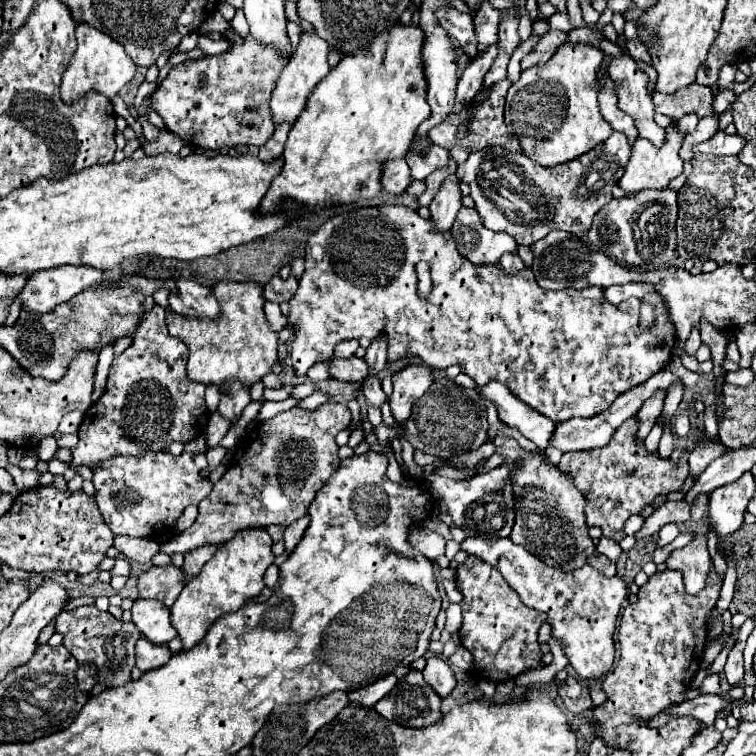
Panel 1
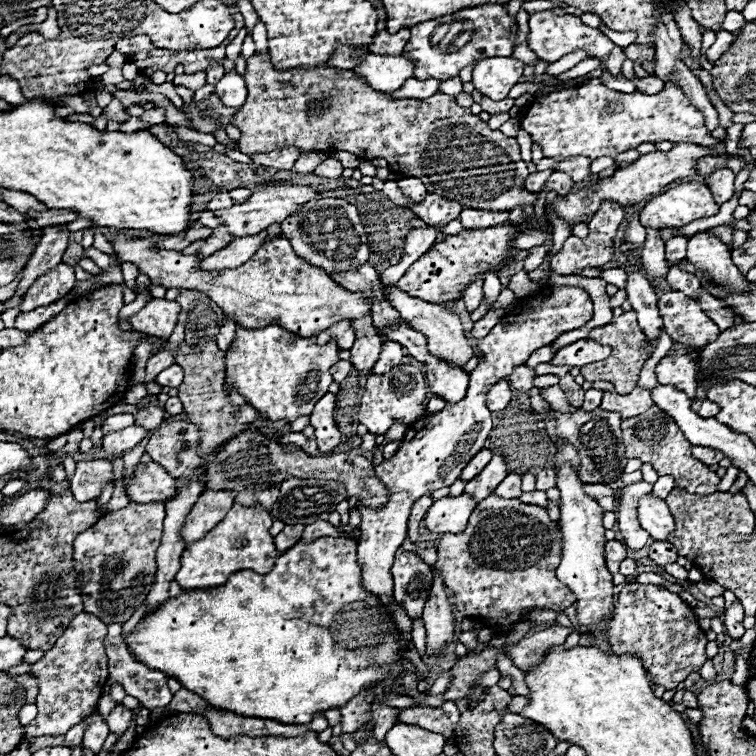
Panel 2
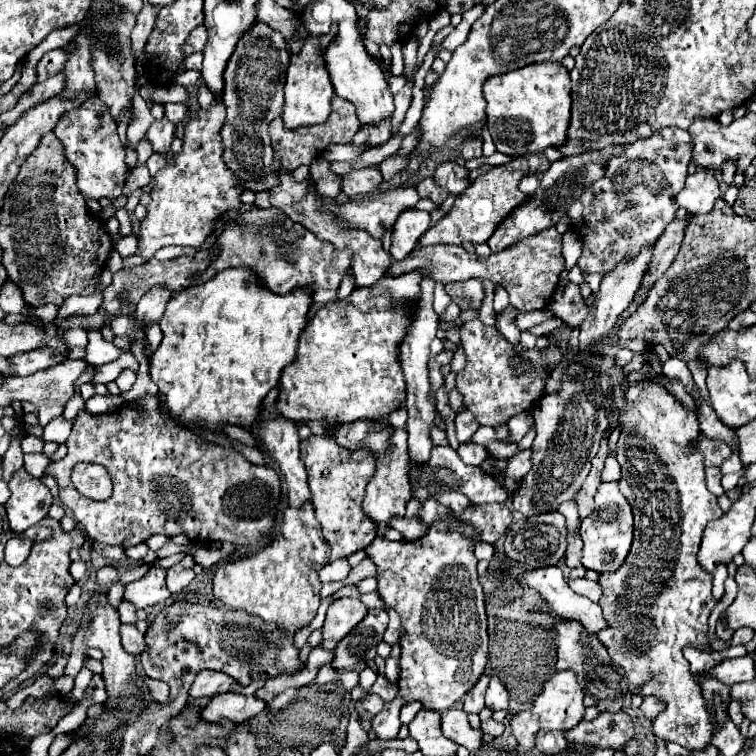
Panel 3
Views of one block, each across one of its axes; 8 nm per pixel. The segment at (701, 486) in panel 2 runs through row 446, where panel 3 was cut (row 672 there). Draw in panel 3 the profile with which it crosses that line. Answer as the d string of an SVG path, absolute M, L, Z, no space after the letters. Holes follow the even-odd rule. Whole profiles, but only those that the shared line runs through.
M644 354L644 364L650 366L648 376L644 376L636 384L624 380L618 386L612 386L614 410L618 412L618 420L612 420L610 424L620 426L616 460L622 466L622 478L618 480L618 488L626 496L634 512L634 542L624 564L614 574L602 574L600 578L600 586L604 590L600 606L610 624L610 630L602 630L598 634L598 640L606 646L610 658L624 668L632 694L654 694L656 698L666 702L666 710L658 714L656 722L652 724L654 734L668 742L676 742L686 750L704 750L712 738L710 712L706 710L700 684L692 676L682 648L712 648L712 640L708 638L708 618L720 600L714 600L712 574L698 564L696 554L706 524L720 518L724 512L720 510L716 496L706 488L702 456L690 450L690 446L696 444L700 436L696 414L684 408L684 404L664 384L656 382L656 378L662 376L662 360L658 356ZM630 386L644 386L636 402L626 402L626 390ZM620 600L636 602L638 608L618 608Z

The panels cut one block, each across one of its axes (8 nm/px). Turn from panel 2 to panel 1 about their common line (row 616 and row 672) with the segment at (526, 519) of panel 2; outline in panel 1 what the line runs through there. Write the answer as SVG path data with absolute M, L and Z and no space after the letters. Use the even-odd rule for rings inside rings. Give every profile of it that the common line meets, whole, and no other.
M468 556L466 564L456 570L456 584L462 592L464 600L462 608L462 628L458 632L460 642L474 656L474 672L468 674L472 678L482 676L492 682L500 682L510 678L510 674L522 674L530 668L540 668L540 644L536 640L538 628L546 622L546 614L538 610L530 610L522 604L520 596L508 586L502 574L490 564L482 564L482 560L474 560Z

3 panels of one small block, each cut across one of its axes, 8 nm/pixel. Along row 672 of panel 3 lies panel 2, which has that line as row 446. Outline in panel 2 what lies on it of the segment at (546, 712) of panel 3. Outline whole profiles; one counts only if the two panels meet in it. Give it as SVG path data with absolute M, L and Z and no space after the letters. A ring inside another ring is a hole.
M562 442L556 446L558 452L554 454L554 470L556 470L556 486L560 490L560 528L564 534L564 546L562 546L562 562L556 570L558 580L562 580L574 594L576 594L576 612L578 612L578 624L584 626L584 630L592 630L598 624L602 624L612 608L614 608L614 594L612 594L612 574L606 568L604 562L604 544L606 544L606 528L602 526L604 508L584 492L582 480L578 474L580 458L572 444Z

